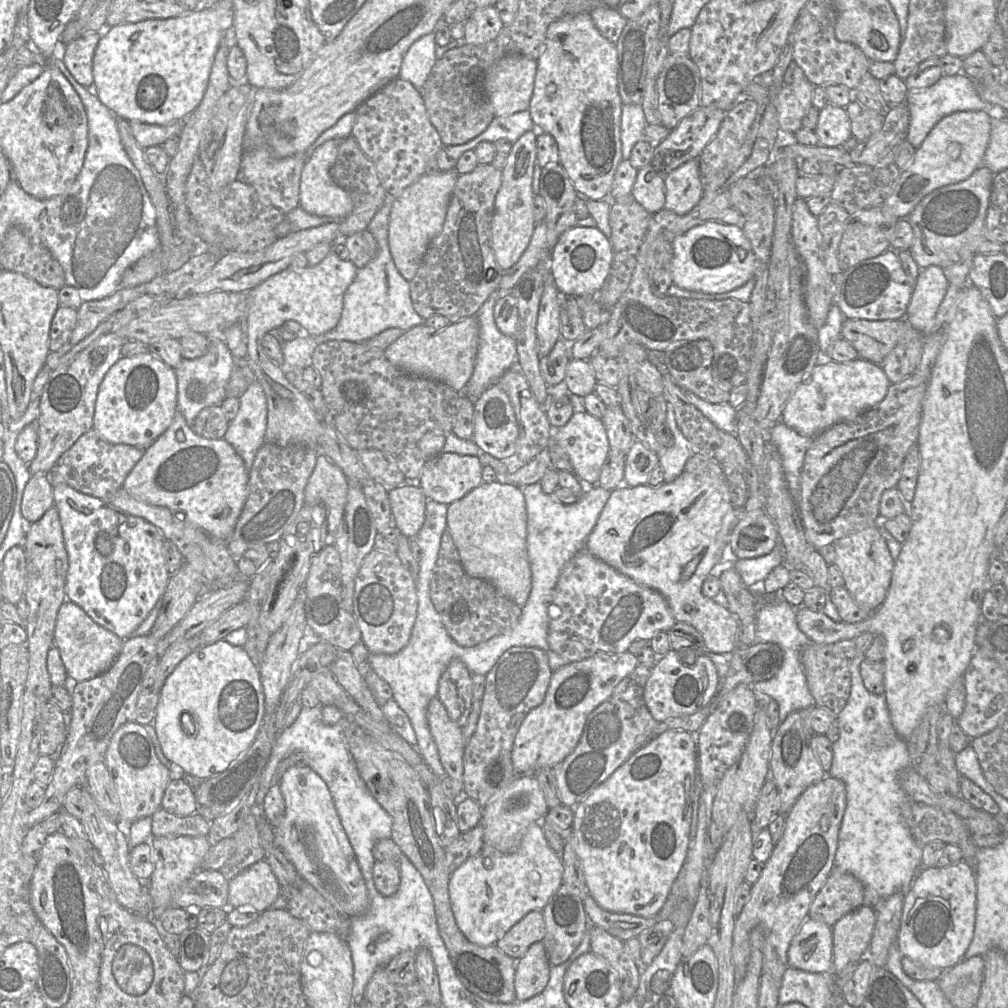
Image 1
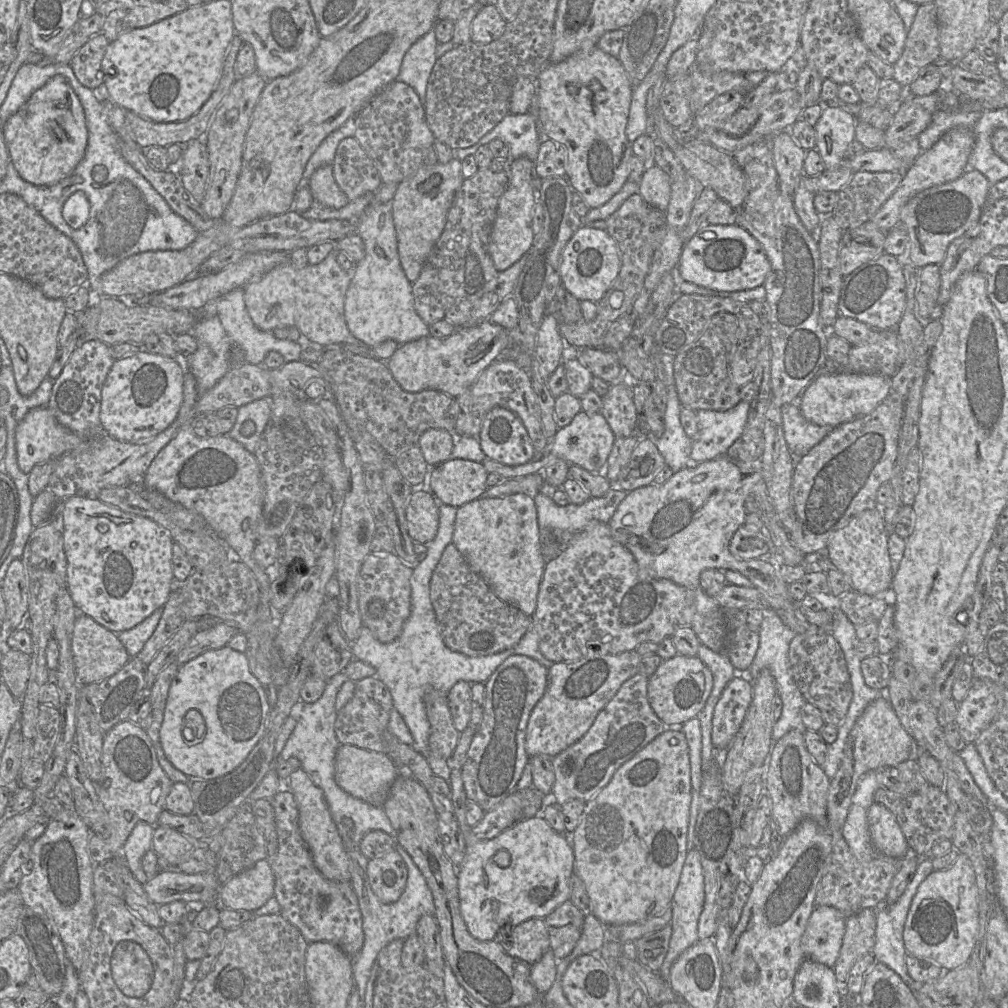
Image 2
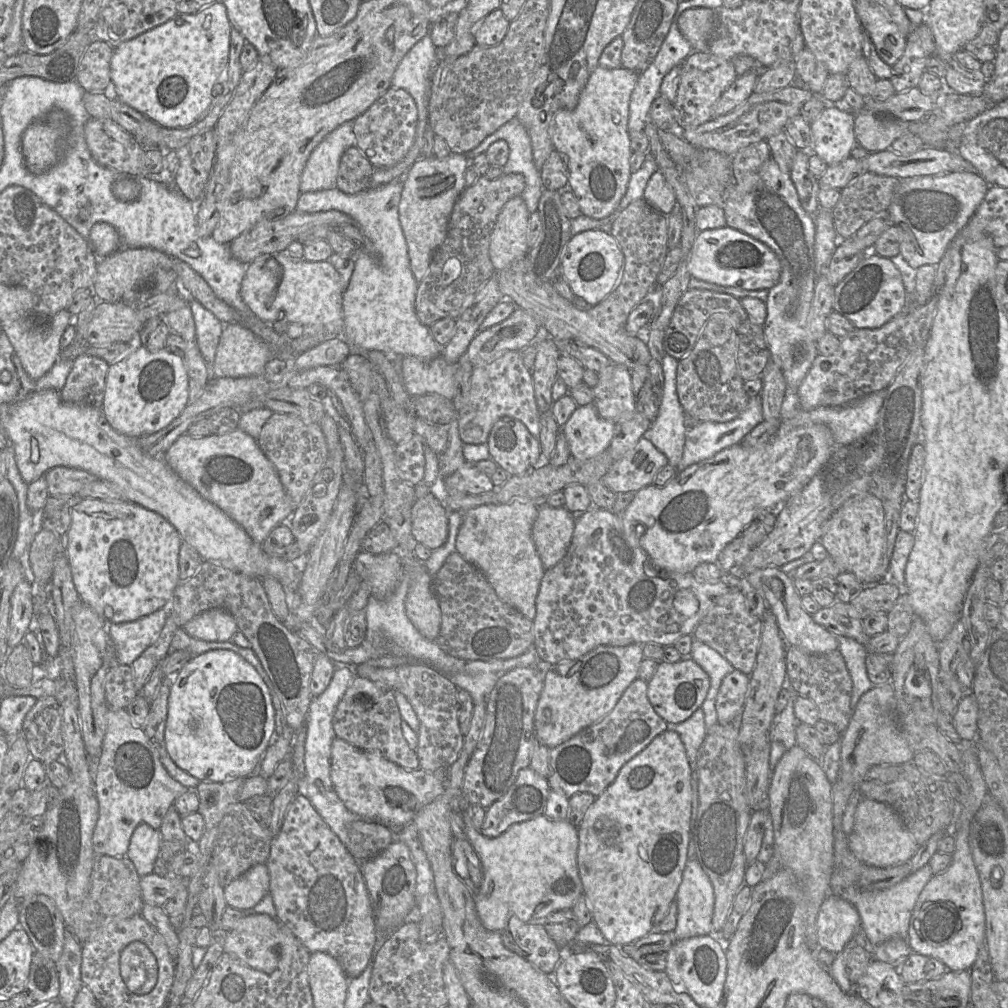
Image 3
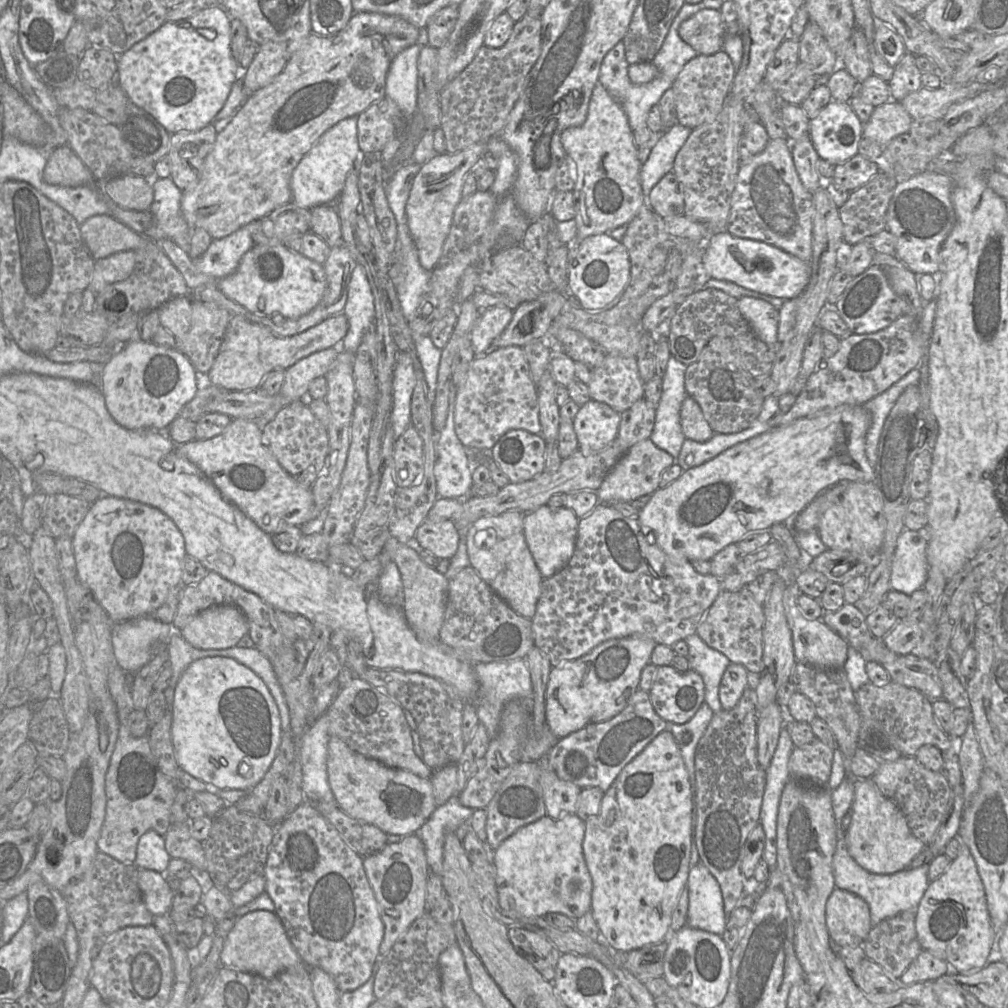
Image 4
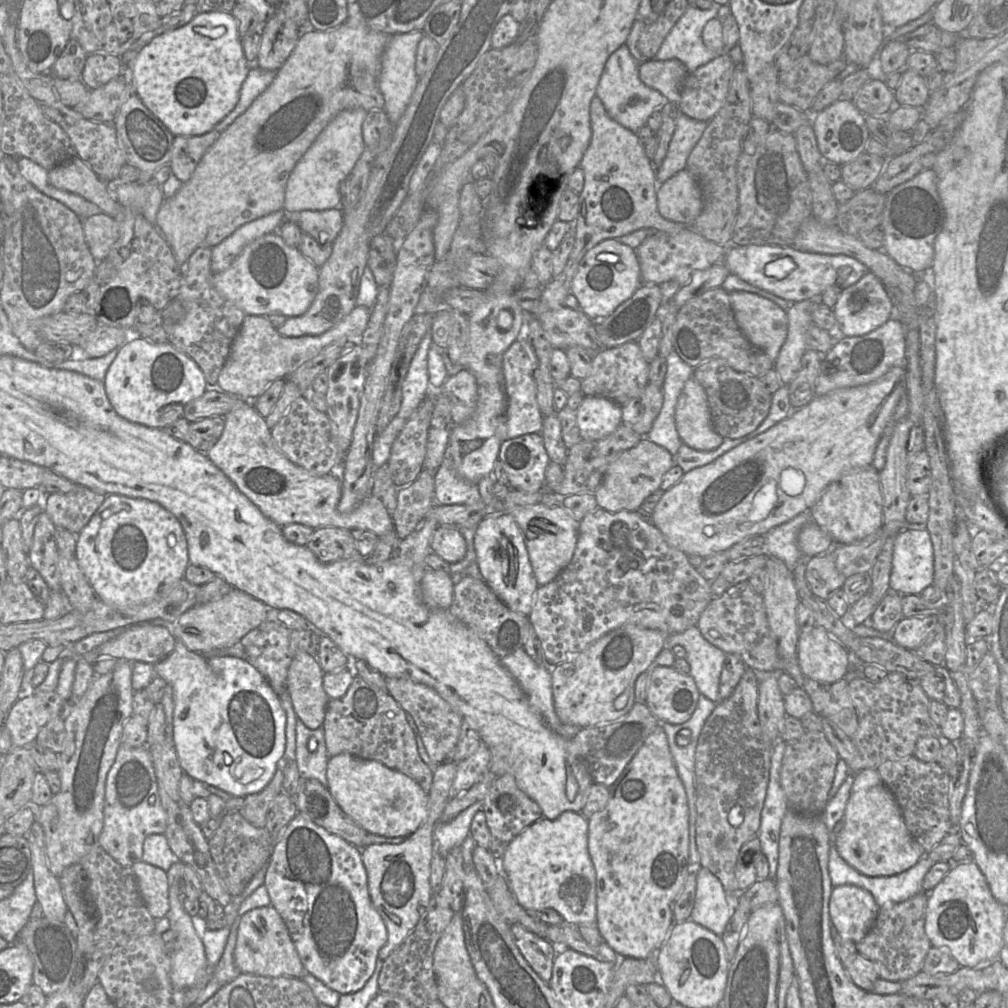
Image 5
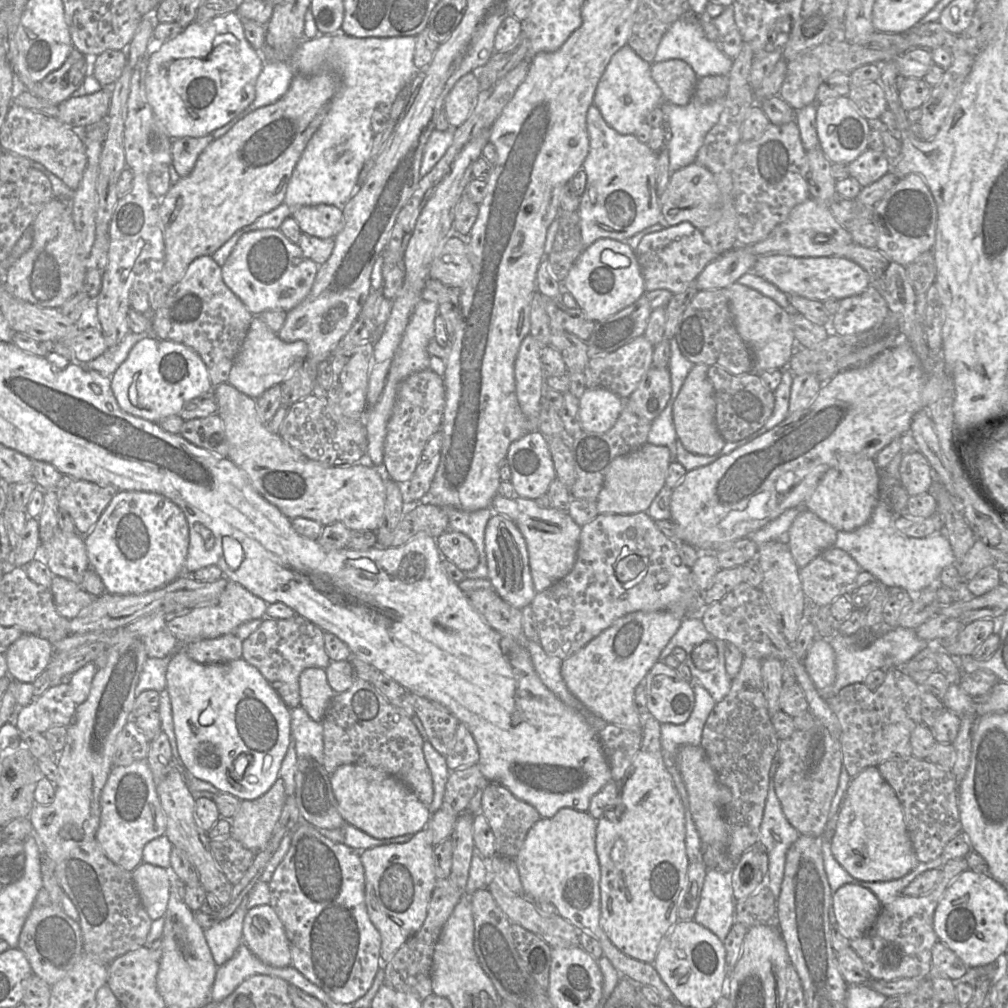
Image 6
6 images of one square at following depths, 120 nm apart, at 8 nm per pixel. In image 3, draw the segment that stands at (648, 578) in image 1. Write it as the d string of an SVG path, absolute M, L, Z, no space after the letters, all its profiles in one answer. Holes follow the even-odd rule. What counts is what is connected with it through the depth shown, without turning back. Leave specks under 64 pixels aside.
M814 423L799 426L785 435L776 435L772 440L763 446L744 447L741 444L730 446L721 450L711 458L693 464L684 470L678 471L676 476L671 479L666 485L659 487L651 484L637 491L633 501L621 514L623 524L628 524L631 529L635 529L636 525L644 526L644 534L638 537L638 542L643 550L647 553L653 563L667 571L677 573L693 573L695 568L702 563L716 563L722 550L735 538L741 535L743 530L754 520L763 510L777 510L778 514L782 509L783 504L796 492L803 489L812 478L821 470L828 461L835 443L832 438L830 429L821 423ZM776 567L758 569L745 577L745 587L750 586L764 597L768 611L776 618L779 630L788 646L795 646L815 654L839 648L838 638L814 622L812 616L804 610L802 597L796 591L791 575Z

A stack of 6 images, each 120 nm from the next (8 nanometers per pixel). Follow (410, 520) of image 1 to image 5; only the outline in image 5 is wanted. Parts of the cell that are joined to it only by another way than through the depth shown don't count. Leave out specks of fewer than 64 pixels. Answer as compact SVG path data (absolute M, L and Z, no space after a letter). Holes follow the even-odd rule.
M438 526L432 536L431 549L452 564L465 557L467 545L463 535L455 527Z

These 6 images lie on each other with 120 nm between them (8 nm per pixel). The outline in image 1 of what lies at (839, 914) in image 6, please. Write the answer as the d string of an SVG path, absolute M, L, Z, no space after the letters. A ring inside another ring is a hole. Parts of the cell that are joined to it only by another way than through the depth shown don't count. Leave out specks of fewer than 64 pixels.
M811 918L800 926L788 948L788 967L811 973L831 974L833 964L832 927Z

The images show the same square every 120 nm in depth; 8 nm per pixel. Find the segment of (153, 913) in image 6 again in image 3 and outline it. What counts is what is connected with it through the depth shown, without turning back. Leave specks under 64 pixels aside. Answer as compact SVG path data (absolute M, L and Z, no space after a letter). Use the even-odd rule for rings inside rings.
M150 873L140 878L140 887L144 903L163 907L178 891L188 888L188 879Z

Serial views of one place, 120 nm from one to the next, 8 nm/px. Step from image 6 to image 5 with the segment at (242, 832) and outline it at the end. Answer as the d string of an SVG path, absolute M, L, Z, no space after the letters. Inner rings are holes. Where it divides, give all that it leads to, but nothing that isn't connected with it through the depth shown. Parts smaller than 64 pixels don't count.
M279 766L268 785L258 793L244 797L244 805L239 813L253 826L264 828L270 804L283 790L283 770Z

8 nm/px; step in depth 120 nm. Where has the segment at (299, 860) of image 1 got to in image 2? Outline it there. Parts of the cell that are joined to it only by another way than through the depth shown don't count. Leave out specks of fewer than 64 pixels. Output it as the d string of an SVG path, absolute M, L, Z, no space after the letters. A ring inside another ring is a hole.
M302 768L289 775L285 781L285 786L295 798L299 811L300 833L311 852L317 869L329 880L351 881L349 859L336 824L330 815L322 790L313 783L310 776Z

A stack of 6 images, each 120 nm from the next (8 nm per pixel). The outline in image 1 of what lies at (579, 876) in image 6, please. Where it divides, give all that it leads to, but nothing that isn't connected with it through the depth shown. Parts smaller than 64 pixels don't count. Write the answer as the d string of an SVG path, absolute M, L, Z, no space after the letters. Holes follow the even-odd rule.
M438 696L429 702L427 721L446 774L456 782L462 783L462 757L465 748L462 727L449 718ZM533 823L528 827L515 852L489 858L492 861L489 869L484 867L484 858L481 853L468 858L451 873L448 886L451 908L460 931L470 942L479 946L495 945L527 913L533 910L542 911L562 885L563 875L561 855L550 848L541 823Z

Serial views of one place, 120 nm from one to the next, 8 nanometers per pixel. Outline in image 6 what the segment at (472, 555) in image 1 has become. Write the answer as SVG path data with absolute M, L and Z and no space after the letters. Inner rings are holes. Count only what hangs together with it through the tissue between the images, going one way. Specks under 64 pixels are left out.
M493 514L485 528L484 544L487 579L491 582L493 590L514 608L521 610L531 605L537 592L533 585L526 541L515 523L501 514Z

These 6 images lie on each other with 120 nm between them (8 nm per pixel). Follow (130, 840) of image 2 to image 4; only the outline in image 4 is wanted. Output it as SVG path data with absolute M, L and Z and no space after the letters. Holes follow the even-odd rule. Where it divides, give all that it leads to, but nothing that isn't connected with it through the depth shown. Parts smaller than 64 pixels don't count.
M148 830L139 838L134 862L136 867L165 873L170 859L165 849L164 836Z

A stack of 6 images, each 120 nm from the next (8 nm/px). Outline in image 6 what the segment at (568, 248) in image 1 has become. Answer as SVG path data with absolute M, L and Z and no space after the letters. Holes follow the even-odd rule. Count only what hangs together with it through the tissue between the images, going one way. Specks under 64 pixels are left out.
M601 238L585 248L563 282L586 316L599 322L636 302L646 293L635 251L625 242Z

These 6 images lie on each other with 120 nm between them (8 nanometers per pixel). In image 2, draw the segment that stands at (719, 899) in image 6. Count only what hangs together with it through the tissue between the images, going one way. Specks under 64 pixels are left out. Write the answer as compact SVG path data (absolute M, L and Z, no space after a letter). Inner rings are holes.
M696 849L689 850L682 868L679 883L674 892L670 908L672 911L671 927L672 935L670 938L668 952L659 970L659 974L669 980L670 969L678 957L692 945L698 938L698 920L704 905L704 877L700 855Z

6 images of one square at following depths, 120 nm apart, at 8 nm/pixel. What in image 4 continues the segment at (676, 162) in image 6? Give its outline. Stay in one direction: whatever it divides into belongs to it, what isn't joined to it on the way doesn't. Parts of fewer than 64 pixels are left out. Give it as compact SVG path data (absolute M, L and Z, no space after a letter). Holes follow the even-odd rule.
M676 123L655 137L649 158L640 170L645 205L648 205L648 197L652 188L664 175L672 172L675 157L691 132L690 128Z

